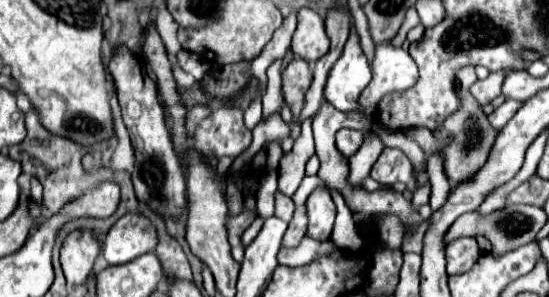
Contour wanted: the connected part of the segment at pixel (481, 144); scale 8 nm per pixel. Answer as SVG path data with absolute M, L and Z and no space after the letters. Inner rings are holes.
M464 67L464 69L458 71L458 75L456 75L456 93L460 93L460 109L444 121L444 125L442 125L442 129L438 133L434 133L434 137L440 139L440 141L444 137L452 135L450 145L446 145L440 151L440 155L444 157L446 175L448 175L448 179L452 183L458 183L458 181L464 181L464 179L472 177L486 163L488 153L490 153L490 149L494 145L494 139L496 139L496 131L490 127L490 123L488 123L486 115L482 113L478 101L472 99L472 95L468 93L468 89L470 89L470 85L474 81L476 81L474 67Z

